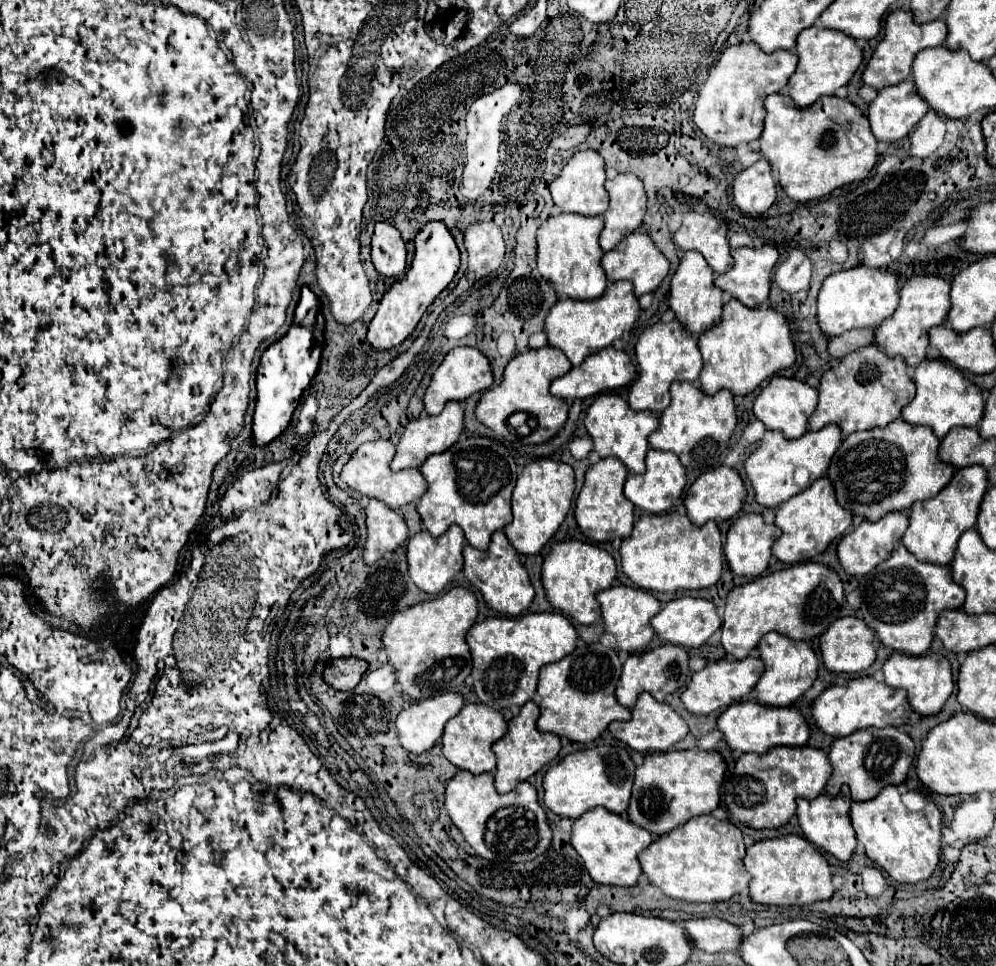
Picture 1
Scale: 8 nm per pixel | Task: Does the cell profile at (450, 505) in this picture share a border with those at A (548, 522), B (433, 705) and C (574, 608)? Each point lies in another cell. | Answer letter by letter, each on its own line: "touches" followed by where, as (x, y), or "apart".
A: touches (511, 498)
B: apart
C: apart

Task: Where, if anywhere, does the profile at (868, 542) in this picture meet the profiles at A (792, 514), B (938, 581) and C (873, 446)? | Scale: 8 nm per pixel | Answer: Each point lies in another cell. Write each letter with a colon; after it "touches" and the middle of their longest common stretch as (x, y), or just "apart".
A: touches (844, 534)
B: touches (881, 561)
C: touches (885, 514)

